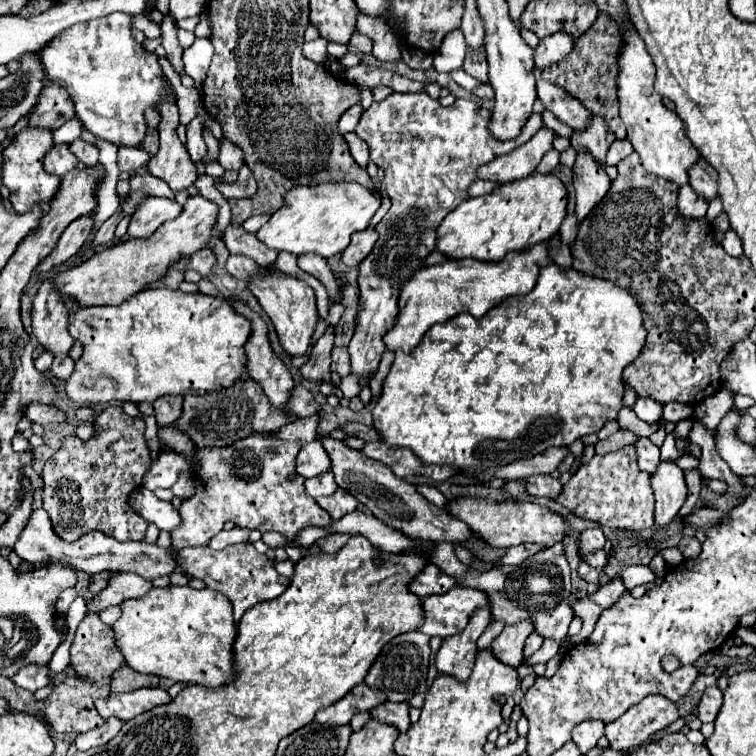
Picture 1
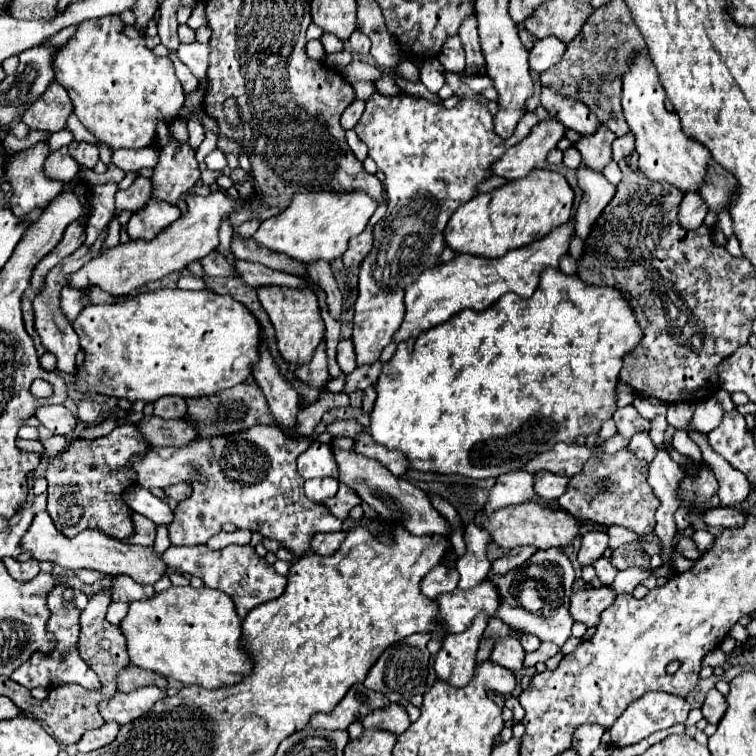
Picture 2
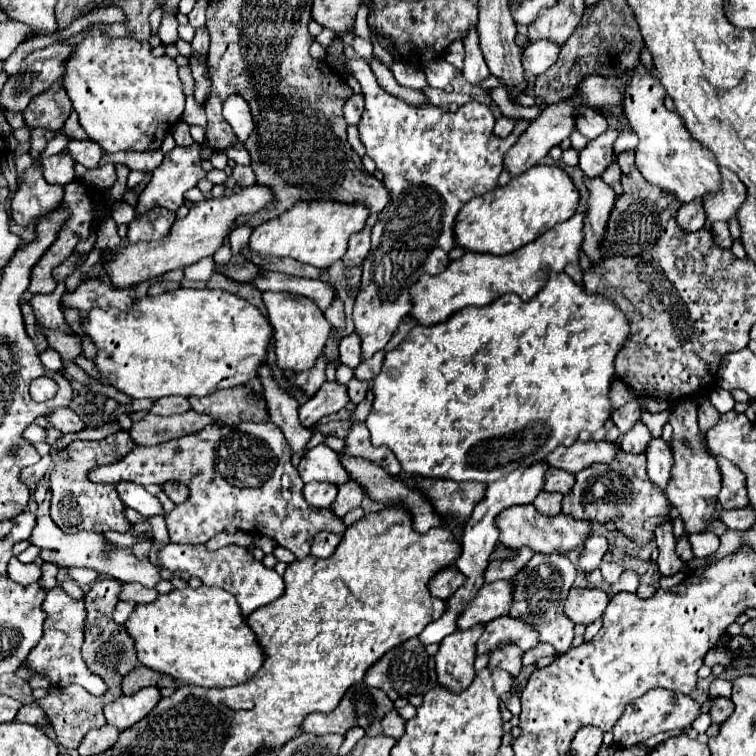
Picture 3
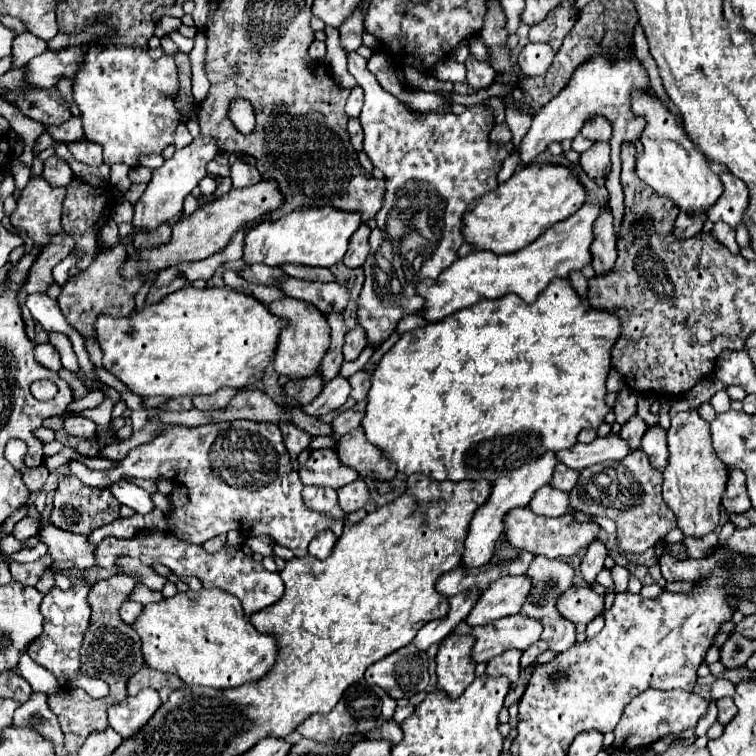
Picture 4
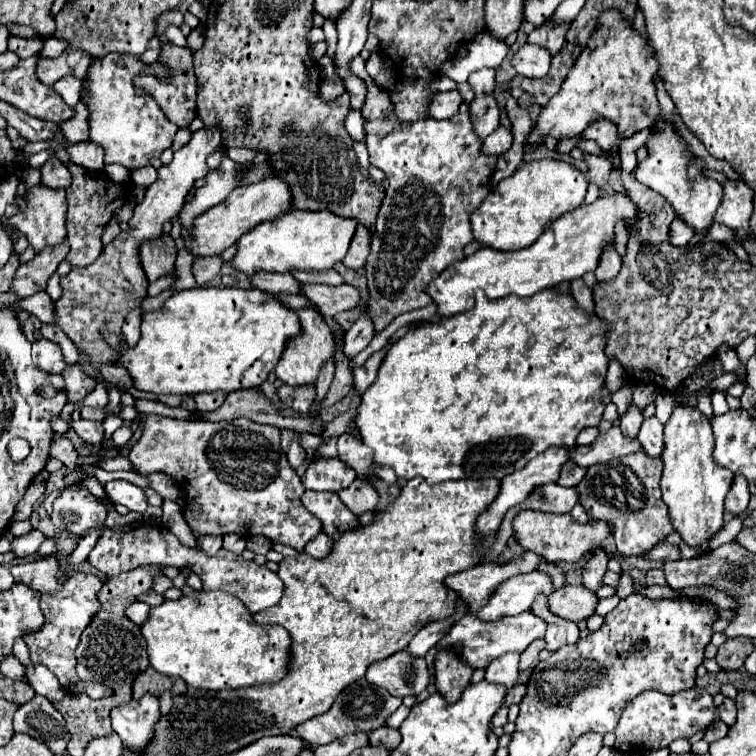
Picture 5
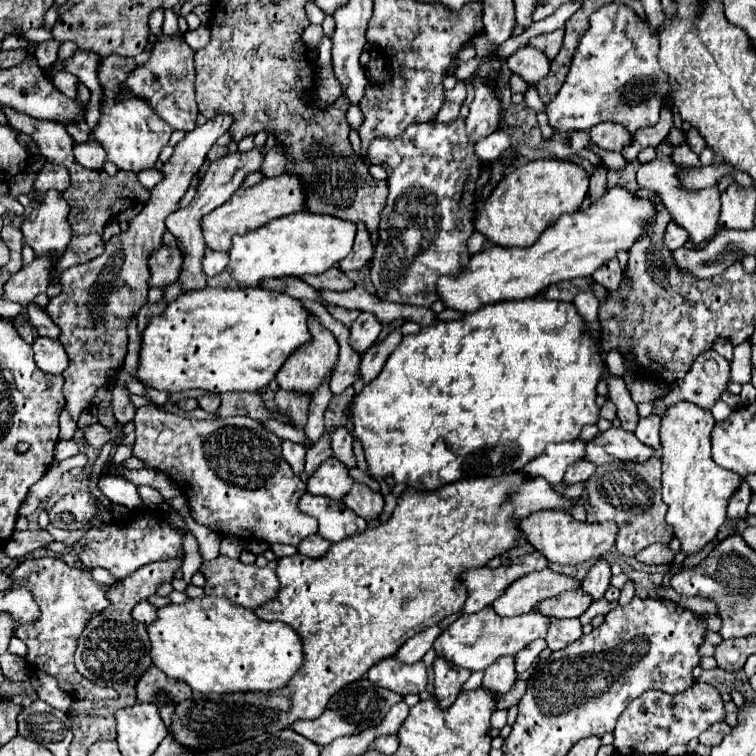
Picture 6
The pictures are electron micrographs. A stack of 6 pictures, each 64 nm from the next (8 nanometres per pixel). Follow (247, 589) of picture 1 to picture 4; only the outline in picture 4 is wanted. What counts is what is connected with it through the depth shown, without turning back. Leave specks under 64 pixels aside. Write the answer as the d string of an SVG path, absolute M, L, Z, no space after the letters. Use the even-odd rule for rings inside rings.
M144 528L132 538L116 538L116 536L106 536L94 550L94 562L96 566L104 568L108 574L118 574L120 570L116 566L116 560L122 556L138 558L146 566L154 566L156 562L168 566L176 576L186 578L186 576L196 576L204 584L204 588L220 588L226 590L234 596L240 598L244 612L250 616L254 612L260 612L272 604L276 604L282 594L284 594L284 582L280 580L278 572L268 572L264 570L262 562L254 562L250 556L246 556L242 550L234 550L230 546L224 546L216 554L204 552L202 546L178 540L172 532L160 532L160 530L150 530Z

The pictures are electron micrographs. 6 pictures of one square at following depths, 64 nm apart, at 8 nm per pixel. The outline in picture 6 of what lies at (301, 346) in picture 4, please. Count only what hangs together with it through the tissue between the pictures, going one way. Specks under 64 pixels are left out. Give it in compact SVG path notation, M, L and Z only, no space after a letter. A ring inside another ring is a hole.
M312 318L312 322L308 322L308 324L310 324L308 328L310 328L310 334L312 334L312 344L308 344L304 350L296 350L296 354L292 358L288 358L288 362L284 362L284 366L280 368L276 382L282 390L312 394L322 386L324 380L328 380L332 376L332 370L338 364L338 342L332 336L332 332L326 330L318 322L318 318Z

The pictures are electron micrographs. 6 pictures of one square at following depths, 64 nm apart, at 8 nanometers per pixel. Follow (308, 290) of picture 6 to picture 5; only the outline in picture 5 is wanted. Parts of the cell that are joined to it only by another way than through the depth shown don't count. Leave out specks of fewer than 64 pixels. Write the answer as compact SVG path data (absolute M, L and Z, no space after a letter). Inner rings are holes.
M256 274L252 284L274 294L302 294L302 284L292 274Z

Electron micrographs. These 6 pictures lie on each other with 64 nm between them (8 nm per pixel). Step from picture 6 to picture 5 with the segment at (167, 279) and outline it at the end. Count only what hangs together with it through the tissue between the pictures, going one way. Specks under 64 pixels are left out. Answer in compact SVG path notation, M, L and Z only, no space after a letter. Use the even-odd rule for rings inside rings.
M162 234L162 238L152 244L140 246L142 266L148 276L148 282L156 282L162 276L170 276L176 272L176 244L172 236Z

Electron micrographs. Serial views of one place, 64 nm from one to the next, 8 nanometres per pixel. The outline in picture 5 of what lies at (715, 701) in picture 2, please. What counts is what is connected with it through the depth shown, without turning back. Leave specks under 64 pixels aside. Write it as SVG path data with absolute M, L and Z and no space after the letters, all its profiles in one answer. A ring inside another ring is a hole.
M726 698L724 704L720 704L720 720L726 722L728 726L736 722L736 704L730 698Z

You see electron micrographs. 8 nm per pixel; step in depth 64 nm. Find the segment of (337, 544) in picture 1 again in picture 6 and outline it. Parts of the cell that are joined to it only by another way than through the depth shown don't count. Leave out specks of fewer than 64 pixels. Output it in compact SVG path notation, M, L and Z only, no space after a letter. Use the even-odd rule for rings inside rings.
M312 534L298 544L298 552L308 558L320 558L328 548L330 548L330 542L324 542L324 538L320 538L318 534Z

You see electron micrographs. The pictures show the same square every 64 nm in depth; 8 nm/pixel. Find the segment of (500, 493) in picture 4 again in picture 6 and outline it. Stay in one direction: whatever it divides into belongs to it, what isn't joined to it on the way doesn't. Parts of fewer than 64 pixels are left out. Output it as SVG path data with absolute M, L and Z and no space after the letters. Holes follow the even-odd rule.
M572 440L572 442L562 442L560 446L548 446L540 458L534 458L524 466L524 474L540 474L546 478L550 484L560 484L564 478L564 472L570 464L578 462L586 454L586 440Z

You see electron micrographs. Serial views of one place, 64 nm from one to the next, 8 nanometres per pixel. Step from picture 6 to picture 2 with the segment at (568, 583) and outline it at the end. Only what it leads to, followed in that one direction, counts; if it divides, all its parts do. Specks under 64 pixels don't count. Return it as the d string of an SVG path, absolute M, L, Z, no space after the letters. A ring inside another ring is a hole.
M482 582L480 586L460 592L458 588L452 594L442 594L436 598L440 606L440 616L434 622L444 622L452 632L464 632L470 628L472 620L478 614L486 614L488 618L496 616L502 604L498 586L494 582Z

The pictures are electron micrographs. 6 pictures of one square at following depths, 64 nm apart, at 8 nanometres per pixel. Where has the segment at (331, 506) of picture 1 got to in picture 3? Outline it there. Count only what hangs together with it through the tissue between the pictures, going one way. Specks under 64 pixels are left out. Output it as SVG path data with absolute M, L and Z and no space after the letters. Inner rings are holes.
M346 482L344 486L338 488L338 496L336 496L336 502L332 504L332 512L340 518L344 518L346 512L358 508L362 504L362 498L364 498L364 490L358 482Z

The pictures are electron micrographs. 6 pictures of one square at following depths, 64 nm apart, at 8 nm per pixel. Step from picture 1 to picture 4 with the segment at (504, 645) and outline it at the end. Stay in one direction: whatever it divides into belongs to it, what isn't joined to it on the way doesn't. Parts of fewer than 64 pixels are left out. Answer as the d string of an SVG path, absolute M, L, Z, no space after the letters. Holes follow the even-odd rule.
M508 650L508 652L492 658L492 662L488 662L486 674L492 678L506 676L510 682L516 682L518 674L520 674L520 656L522 656L520 650Z

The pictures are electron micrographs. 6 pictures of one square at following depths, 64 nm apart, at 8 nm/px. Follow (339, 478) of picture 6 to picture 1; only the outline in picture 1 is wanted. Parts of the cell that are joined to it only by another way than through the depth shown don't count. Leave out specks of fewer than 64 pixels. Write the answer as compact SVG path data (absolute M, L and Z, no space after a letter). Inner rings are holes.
M320 438L312 440L310 444L306 444L298 458L296 458L296 472L304 478L312 478L312 476L320 476L324 472L332 470L332 462L320 442Z

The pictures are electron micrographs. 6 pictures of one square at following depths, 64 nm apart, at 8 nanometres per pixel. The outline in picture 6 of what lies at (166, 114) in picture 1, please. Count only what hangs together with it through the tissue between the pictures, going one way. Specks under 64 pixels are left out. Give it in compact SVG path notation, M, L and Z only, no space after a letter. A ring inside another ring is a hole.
M216 114L204 126L186 132L186 136L176 144L172 158L164 164L164 180L152 188L152 202L144 206L144 210L130 220L126 232L108 240L104 252L84 264L72 266L60 274L62 292L50 298L46 310L48 316L60 328L60 344L64 346L70 364L62 372L64 376L64 398L66 410L72 420L78 420L82 410L92 406L96 390L110 384L110 372L116 372L124 364L126 346L128 346L128 324L132 320L132 312L138 312L148 300L148 260L154 250L162 246L162 234L166 232L164 220L178 208L180 198L190 186L190 180L200 170L208 150L232 126L232 114ZM104 270L102 284L98 281L101 271ZM98 283L98 284L97 284ZM92 284L92 286L90 286ZM100 288L100 290L98 290ZM106 296L106 300L102 298ZM90 302L90 304L86 304ZM92 312L100 312L98 318L92 320Z

